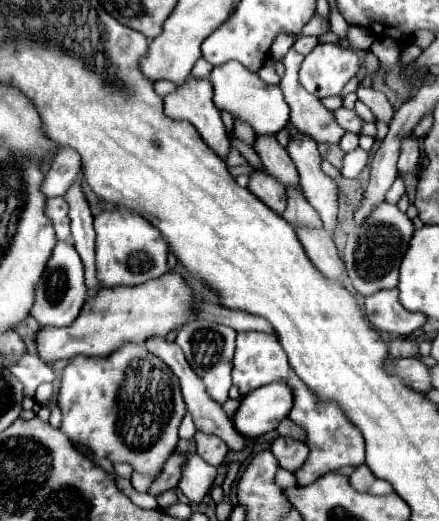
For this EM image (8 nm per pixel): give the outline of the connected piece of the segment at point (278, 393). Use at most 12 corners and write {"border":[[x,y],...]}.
{"border":[[283,381],[247,393],[233,427],[255,439],[273,431],[293,405]]}

